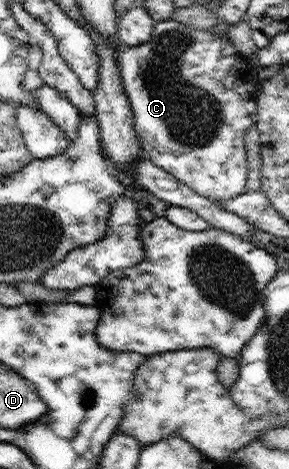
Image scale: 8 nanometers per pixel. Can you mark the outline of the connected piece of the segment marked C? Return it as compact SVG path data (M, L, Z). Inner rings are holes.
M168 19L158 21L153 26L151 39L146 43L141 43L139 46L126 46L122 41L118 41L115 47L117 51L117 66L120 72L120 79L122 80L124 91L128 96L134 118L134 129L138 134L141 149L145 157L149 160L171 173L178 181L189 185L198 195L203 195L214 202L219 199L232 199L248 191L246 187L247 175L249 172L246 159L245 135L251 125L258 121L257 104L255 99L261 91L261 85L258 81L239 81L240 64L248 62L246 57L242 55L232 43L232 40L227 36L228 31L224 31L221 36L216 36L210 33L210 30L194 29L188 25L176 22L175 19Z

